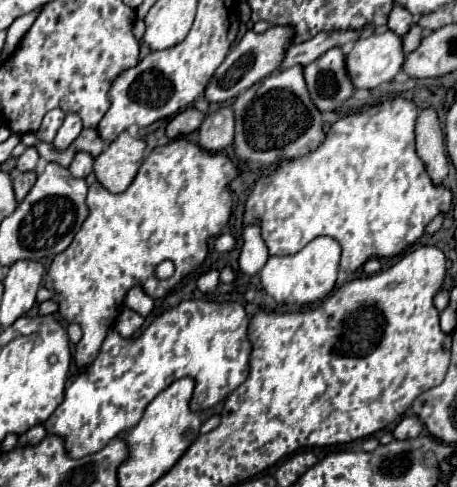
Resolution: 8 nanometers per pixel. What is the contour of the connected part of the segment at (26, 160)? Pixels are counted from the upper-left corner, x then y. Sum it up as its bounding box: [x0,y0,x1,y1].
[16,147,38,171]

